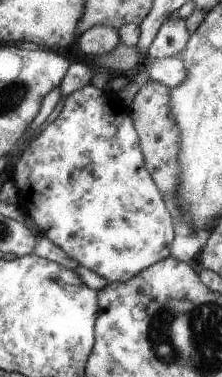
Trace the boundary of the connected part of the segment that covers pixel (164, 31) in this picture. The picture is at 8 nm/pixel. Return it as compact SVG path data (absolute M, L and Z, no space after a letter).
M169 18L160 27L146 55L150 59L174 58L186 48L190 35L186 27L186 19Z

